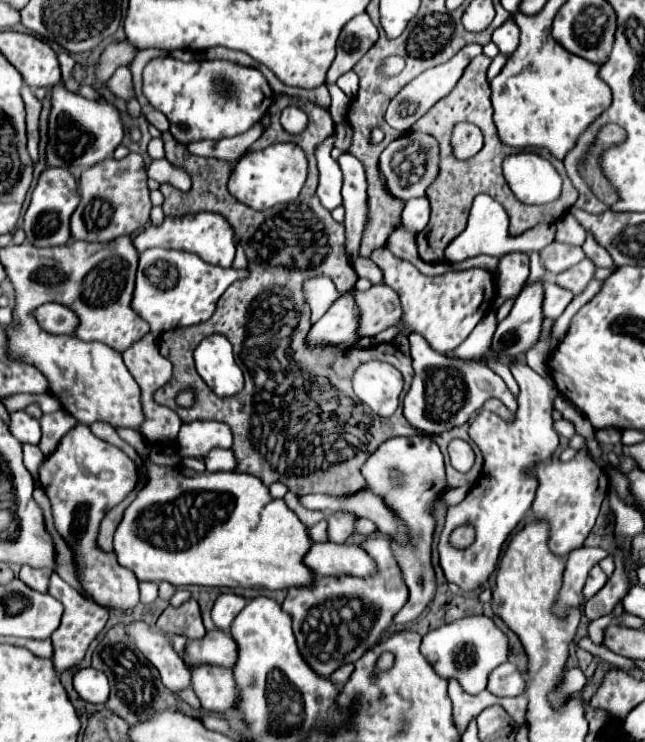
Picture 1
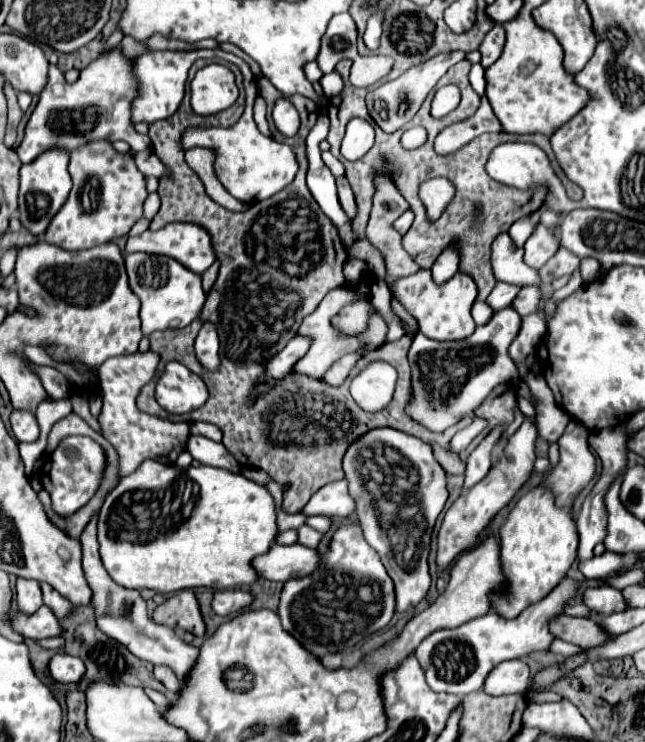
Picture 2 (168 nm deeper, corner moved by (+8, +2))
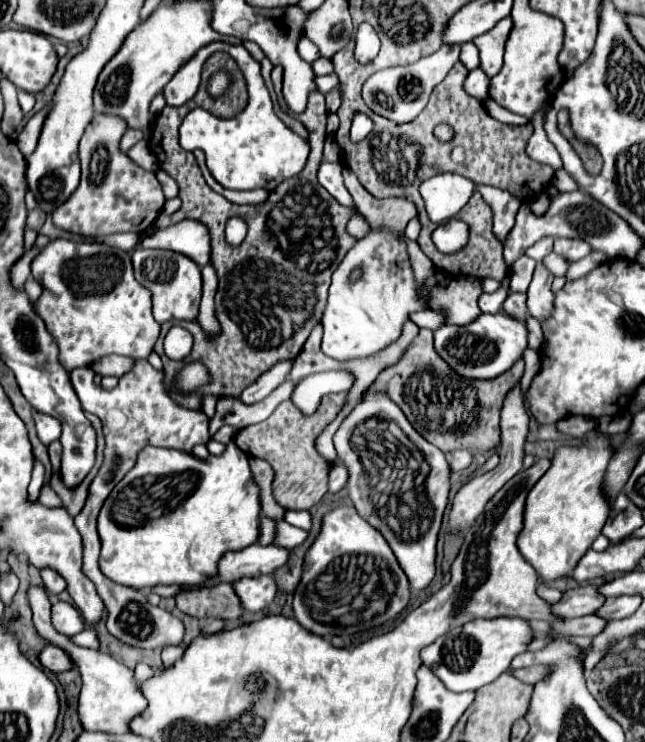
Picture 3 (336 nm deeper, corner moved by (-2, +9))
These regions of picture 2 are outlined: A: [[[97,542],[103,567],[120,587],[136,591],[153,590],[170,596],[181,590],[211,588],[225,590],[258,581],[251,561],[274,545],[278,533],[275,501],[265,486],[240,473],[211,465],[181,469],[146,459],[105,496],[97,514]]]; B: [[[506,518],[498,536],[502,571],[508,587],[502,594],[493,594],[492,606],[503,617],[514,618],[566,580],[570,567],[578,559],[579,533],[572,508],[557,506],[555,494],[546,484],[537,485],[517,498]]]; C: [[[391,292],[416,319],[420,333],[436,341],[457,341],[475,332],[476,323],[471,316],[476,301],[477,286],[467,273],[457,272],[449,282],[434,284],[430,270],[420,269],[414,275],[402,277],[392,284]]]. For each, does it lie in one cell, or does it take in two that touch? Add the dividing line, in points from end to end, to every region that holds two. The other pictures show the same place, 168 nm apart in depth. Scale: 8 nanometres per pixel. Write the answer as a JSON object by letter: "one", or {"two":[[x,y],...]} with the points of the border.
{"A":"one","B":"one","C":"one"}

